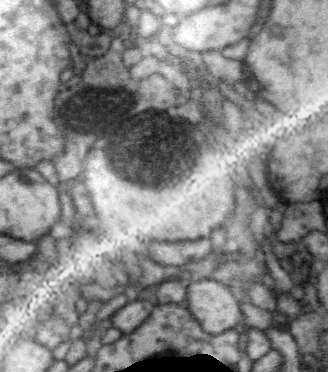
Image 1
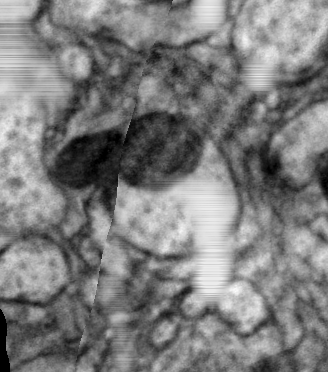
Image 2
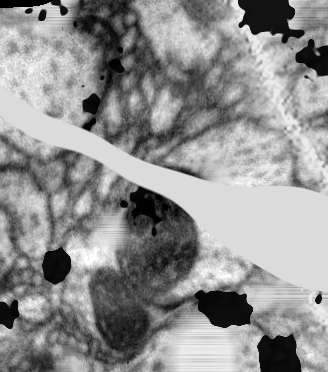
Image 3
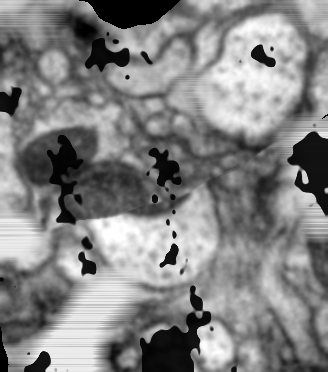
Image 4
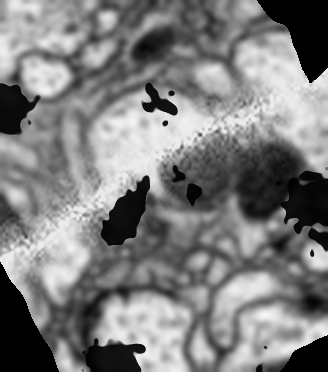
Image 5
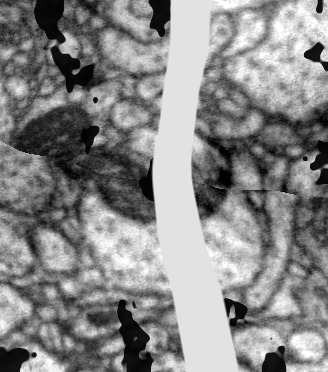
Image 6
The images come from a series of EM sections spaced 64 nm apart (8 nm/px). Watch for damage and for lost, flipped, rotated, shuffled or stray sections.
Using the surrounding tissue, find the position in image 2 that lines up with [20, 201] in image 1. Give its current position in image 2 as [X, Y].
[29, 267]

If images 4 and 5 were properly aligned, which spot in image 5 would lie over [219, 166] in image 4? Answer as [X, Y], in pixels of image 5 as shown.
[126, 259]

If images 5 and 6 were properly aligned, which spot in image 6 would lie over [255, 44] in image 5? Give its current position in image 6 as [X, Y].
[7, 264]

